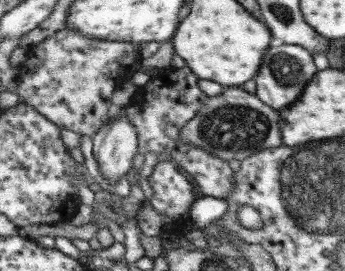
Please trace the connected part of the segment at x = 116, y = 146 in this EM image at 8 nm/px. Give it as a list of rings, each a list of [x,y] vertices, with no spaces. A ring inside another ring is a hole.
[[[119,116],[105,124],[93,138],[93,155],[99,169],[109,183],[119,183],[121,177],[133,170],[133,159],[139,152],[136,125],[129,116]]]

